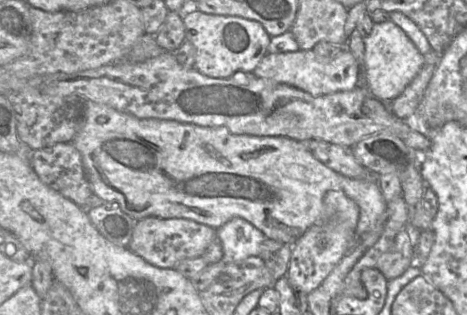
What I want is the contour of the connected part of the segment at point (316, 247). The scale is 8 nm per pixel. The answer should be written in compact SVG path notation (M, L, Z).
M341 190L328 191L323 203L326 220L308 229L293 244L287 272L291 284L306 295L320 286L356 242L358 205Z

